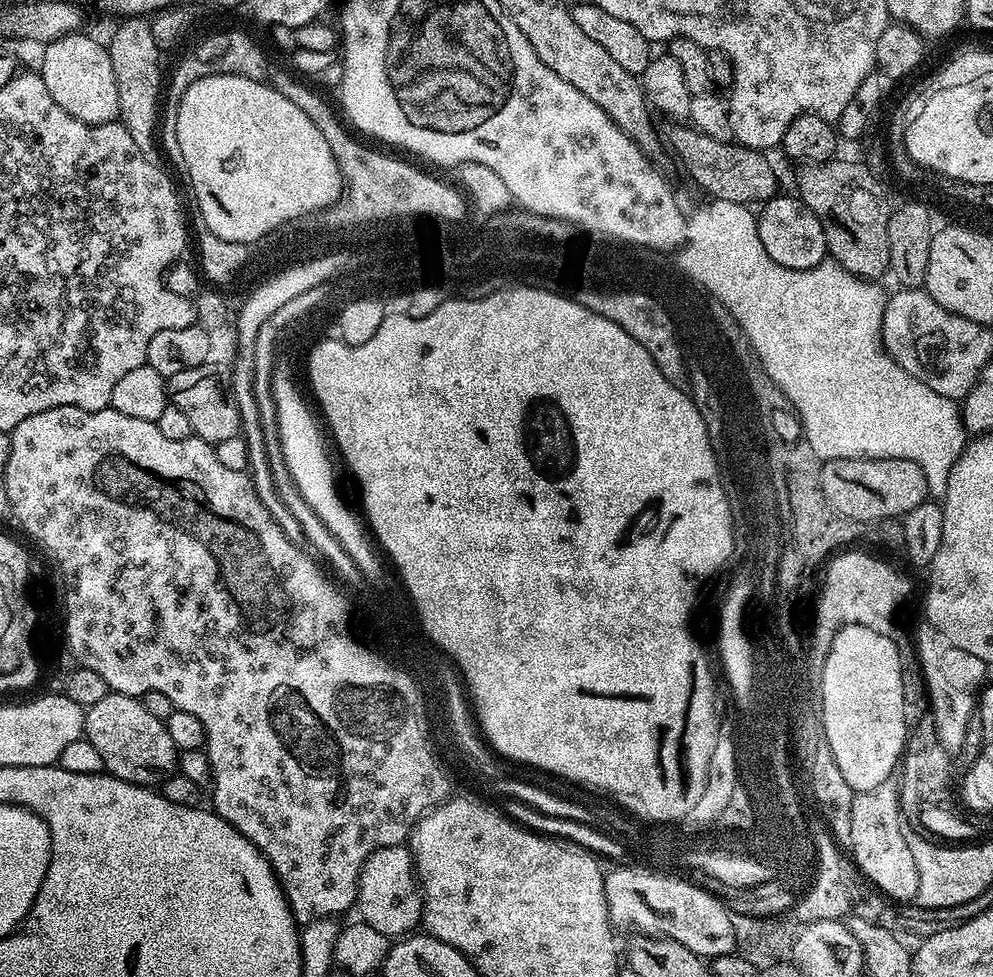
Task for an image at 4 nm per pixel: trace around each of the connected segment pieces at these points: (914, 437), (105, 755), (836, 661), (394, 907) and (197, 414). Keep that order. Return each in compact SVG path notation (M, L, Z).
M712 200L696 209L699 215L692 221L691 244L683 255L684 268L701 284L707 284L740 317L752 338L756 359L799 416L812 447L811 455L820 462L838 458L913 460L926 474L929 493L943 497L950 474L966 447L962 412L957 401L930 390L926 382L914 378L914 374L902 370L888 357L880 343L886 303L881 285L861 280L835 262L806 270L778 266L766 254L766 246L758 238L757 213L751 212L753 209L747 204Z
M109 690L106 698L94 702L94 706L90 706L85 711L84 736L90 742L90 746L98 749L98 755L104 763L104 772L107 775L116 776L119 780L125 780L131 784L160 786L177 771L178 750L174 746L174 738L170 738L167 723L154 718L154 714L146 710L143 699Z
M847 624L836 633L824 656L824 733L826 742L830 742L834 762L838 762L842 778L846 778L854 793L874 790L874 786L882 786L882 782L893 779L910 733L910 720L904 711L903 702L904 664L894 641L892 636L883 636L866 626Z
M407 847L380 848L360 871L360 882L356 885L356 904L360 908L359 919L391 938L404 938L421 923L424 915L424 897L418 883L416 865Z
M209 362L194 366L190 370L182 370L182 374L167 377L166 383L171 407L186 414L193 436L214 446L225 438L241 435L240 408L236 405L238 392L231 384L231 371L227 363Z

